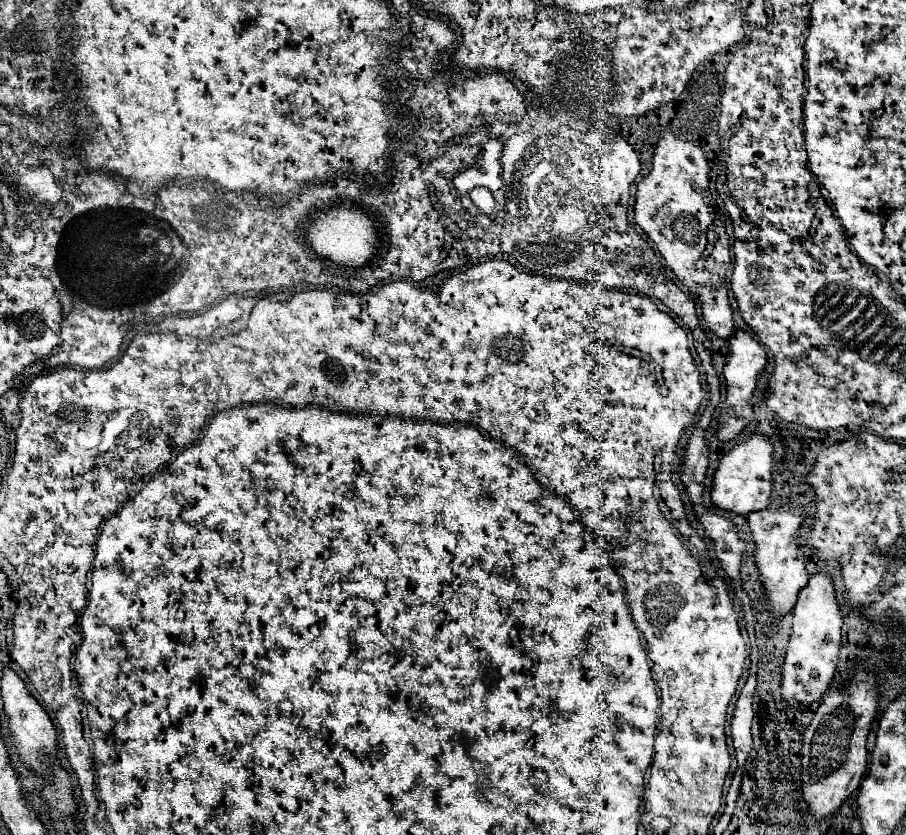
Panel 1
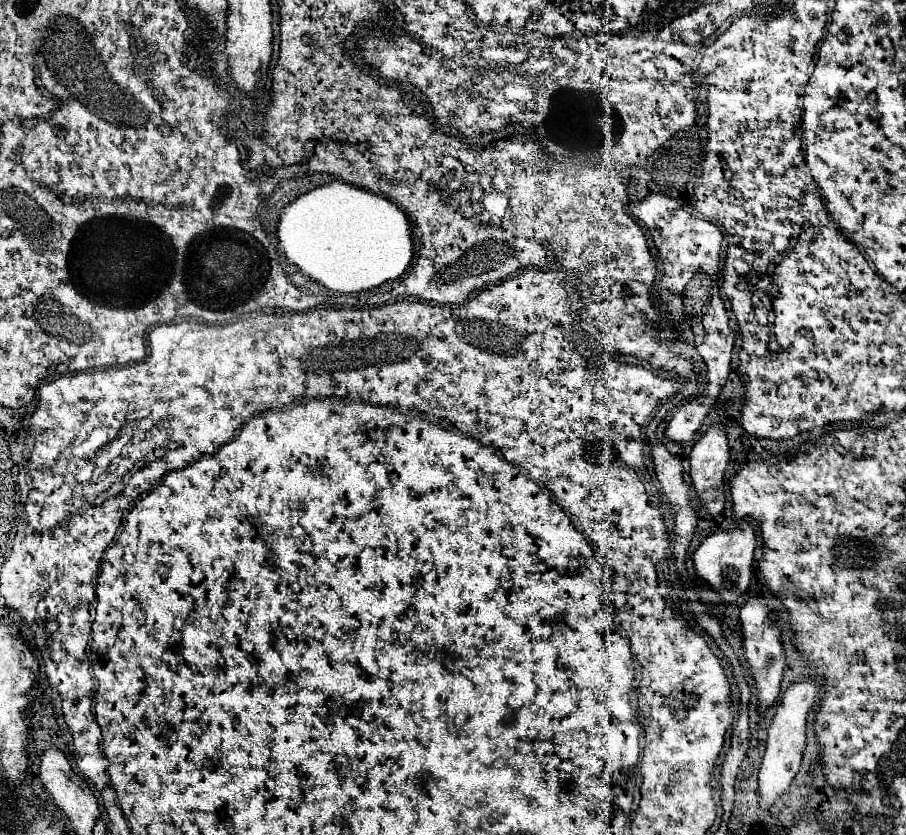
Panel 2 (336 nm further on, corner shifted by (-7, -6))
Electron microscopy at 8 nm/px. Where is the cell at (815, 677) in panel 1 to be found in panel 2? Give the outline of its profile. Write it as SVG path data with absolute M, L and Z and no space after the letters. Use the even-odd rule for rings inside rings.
M803 678L799 684L791 684L789 690L783 694L781 704L777 706L777 712L773 716L771 728L769 728L769 738L767 738L767 750L763 756L763 764L759 770L759 806L763 810L769 810L781 794L789 788L793 782L795 774L799 772L801 766L801 756L805 750L805 734L807 734L807 714L815 704L815 698L819 694L819 688L815 680Z

